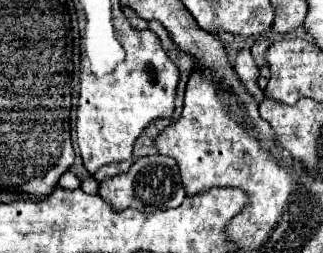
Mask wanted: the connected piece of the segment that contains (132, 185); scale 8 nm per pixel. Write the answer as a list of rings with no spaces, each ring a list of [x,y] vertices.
[[[162,154],[138,158],[128,172],[102,180],[98,188],[98,196],[106,200],[112,206],[112,210],[118,210],[118,212],[126,208],[134,208],[140,212],[168,210],[168,208],[176,208],[186,198],[176,160],[170,156],[162,156]]]

